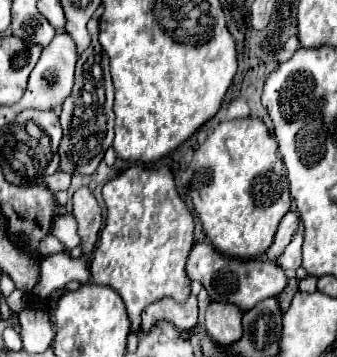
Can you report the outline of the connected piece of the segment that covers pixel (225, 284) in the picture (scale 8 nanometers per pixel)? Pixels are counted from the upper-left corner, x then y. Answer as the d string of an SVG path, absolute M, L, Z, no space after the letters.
M206 240L206 242L198 242L188 258L186 270L190 274L190 280L200 282L206 290L210 300L214 302L228 302L238 306L242 312L254 308L258 302L278 296L284 286L286 286L286 274L284 270L270 260L234 260L234 258L226 258L220 252L216 252L216 248Z

